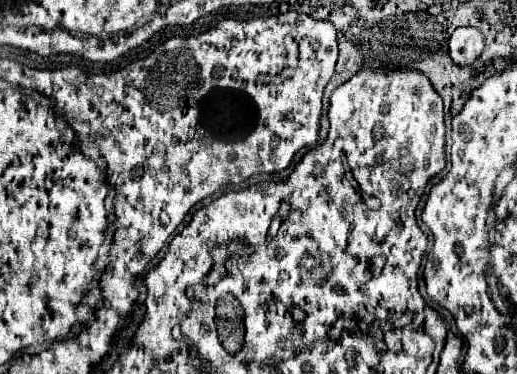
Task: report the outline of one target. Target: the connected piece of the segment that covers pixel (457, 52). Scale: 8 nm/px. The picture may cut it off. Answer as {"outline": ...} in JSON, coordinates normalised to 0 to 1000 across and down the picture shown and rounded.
{"outline":[[[886,72],[867,110],[867,131],[878,168],[913,174],[936,131],[936,99],[921,72]]]}

